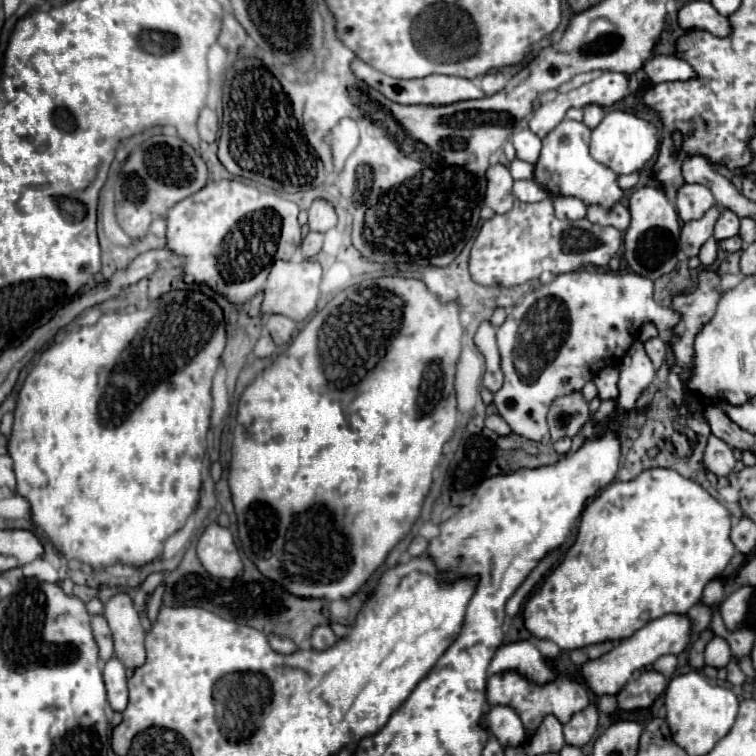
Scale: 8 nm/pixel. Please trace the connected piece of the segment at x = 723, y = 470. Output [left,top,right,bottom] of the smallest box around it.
[703,435,735,477]

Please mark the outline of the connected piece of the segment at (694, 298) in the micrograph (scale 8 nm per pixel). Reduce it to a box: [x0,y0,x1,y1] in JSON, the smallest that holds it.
[671,269,721,367]

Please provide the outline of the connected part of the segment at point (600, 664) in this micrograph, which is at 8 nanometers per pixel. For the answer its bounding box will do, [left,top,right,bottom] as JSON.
[581,613,693,697]

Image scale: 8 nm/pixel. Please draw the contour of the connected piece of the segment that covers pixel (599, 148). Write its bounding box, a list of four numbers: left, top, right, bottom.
[591,111,657,175]

